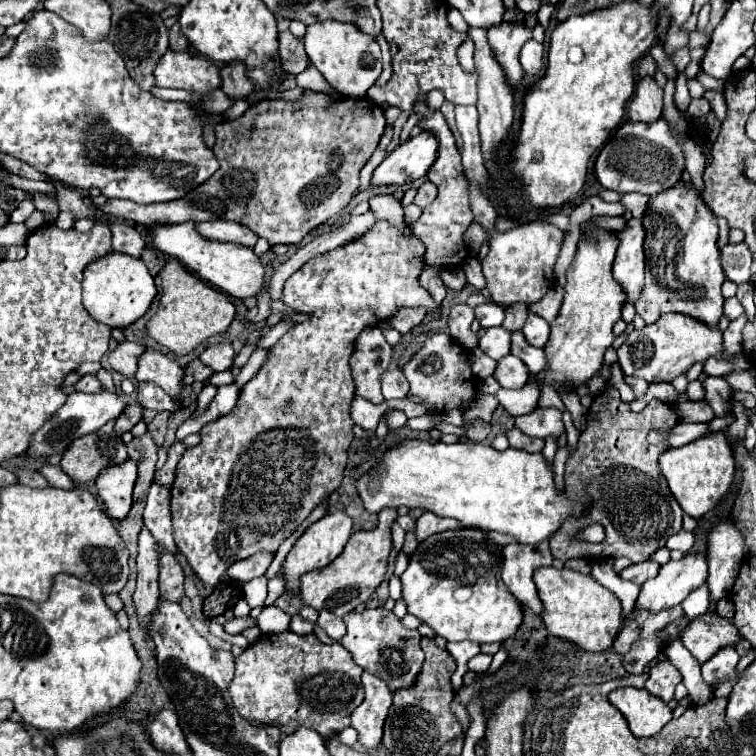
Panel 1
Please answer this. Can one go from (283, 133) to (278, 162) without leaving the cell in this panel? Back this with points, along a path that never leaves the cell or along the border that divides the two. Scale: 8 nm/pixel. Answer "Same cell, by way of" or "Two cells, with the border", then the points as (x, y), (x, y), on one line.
Same cell, by way of (274, 163)

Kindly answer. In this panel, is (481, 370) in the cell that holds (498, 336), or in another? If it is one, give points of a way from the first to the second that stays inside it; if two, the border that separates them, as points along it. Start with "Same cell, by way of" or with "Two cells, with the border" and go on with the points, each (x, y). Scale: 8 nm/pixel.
Two cells, with the border (479, 347), (479, 349), (481, 349), (481, 351), (483, 351), (485, 355), (489, 355), (491, 359), (494, 359), (498, 362)

